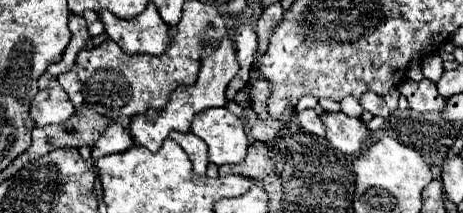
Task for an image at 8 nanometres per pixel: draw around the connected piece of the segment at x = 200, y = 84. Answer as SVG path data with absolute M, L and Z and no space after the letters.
M225 35L219 43L219 47L211 53L211 55L203 55L201 57L201 67L199 67L199 77L191 87L181 87L175 89L169 95L169 101L165 105L165 109L155 111L155 109L147 109L147 113L143 115L135 115L131 121L131 135L135 139L135 143L157 151L161 147L161 143L167 139L171 129L177 129L181 133L189 133L191 121L193 117L209 107L223 107L227 103L225 99L225 89L229 85L229 81L235 77L235 73L239 71L239 61L235 57L235 47L233 47L233 39L231 35Z

